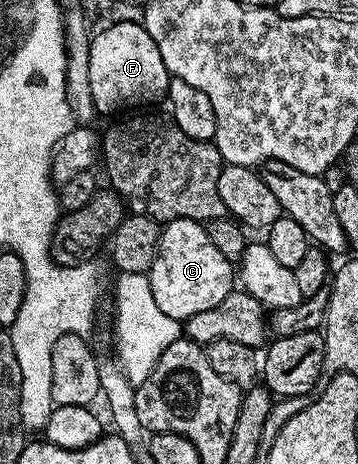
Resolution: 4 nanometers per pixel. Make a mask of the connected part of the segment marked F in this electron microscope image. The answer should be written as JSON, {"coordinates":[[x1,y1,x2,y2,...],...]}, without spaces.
{"coordinates":[[119,21,107,24,106,28,99,34,97,32,90,42,90,82,94,106,101,114,104,112,121,114,126,110,153,106,160,96,162,99,168,93,171,79,167,66,163,66,159,46,155,46,155,38,147,34,144,23]]}

